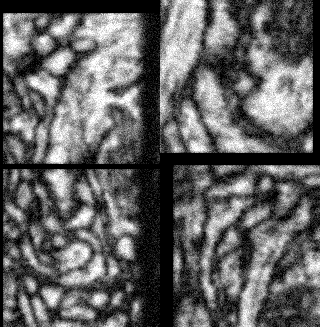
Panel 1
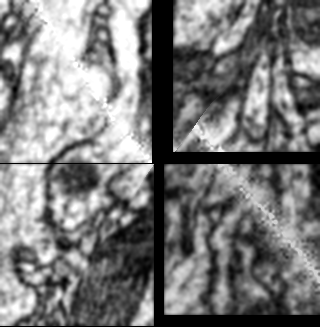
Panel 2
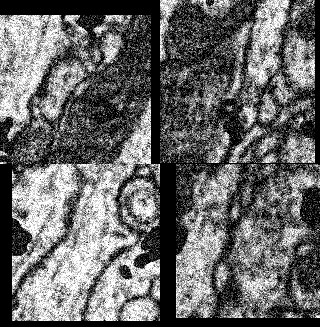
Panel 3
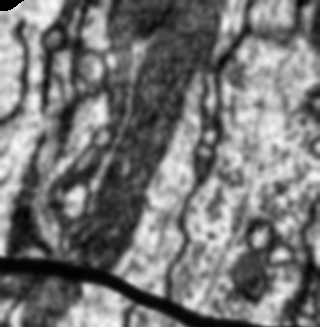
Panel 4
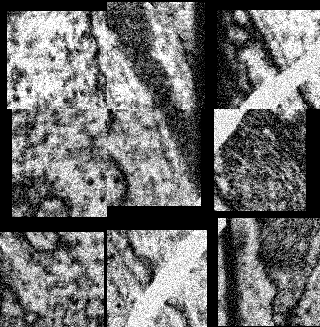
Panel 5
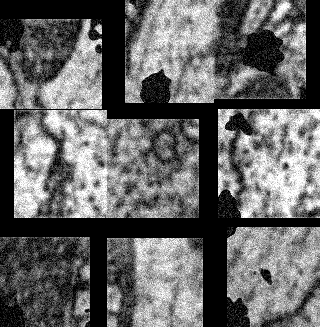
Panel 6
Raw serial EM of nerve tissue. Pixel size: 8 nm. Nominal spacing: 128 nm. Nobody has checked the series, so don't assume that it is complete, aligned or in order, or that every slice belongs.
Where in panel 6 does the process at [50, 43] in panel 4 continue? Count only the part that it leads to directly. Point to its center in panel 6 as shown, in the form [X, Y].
[261, 7]

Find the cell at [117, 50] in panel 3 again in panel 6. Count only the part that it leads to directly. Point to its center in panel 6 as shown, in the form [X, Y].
[83, 297]

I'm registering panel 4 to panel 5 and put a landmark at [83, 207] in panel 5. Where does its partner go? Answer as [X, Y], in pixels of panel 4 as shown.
[229, 267]

